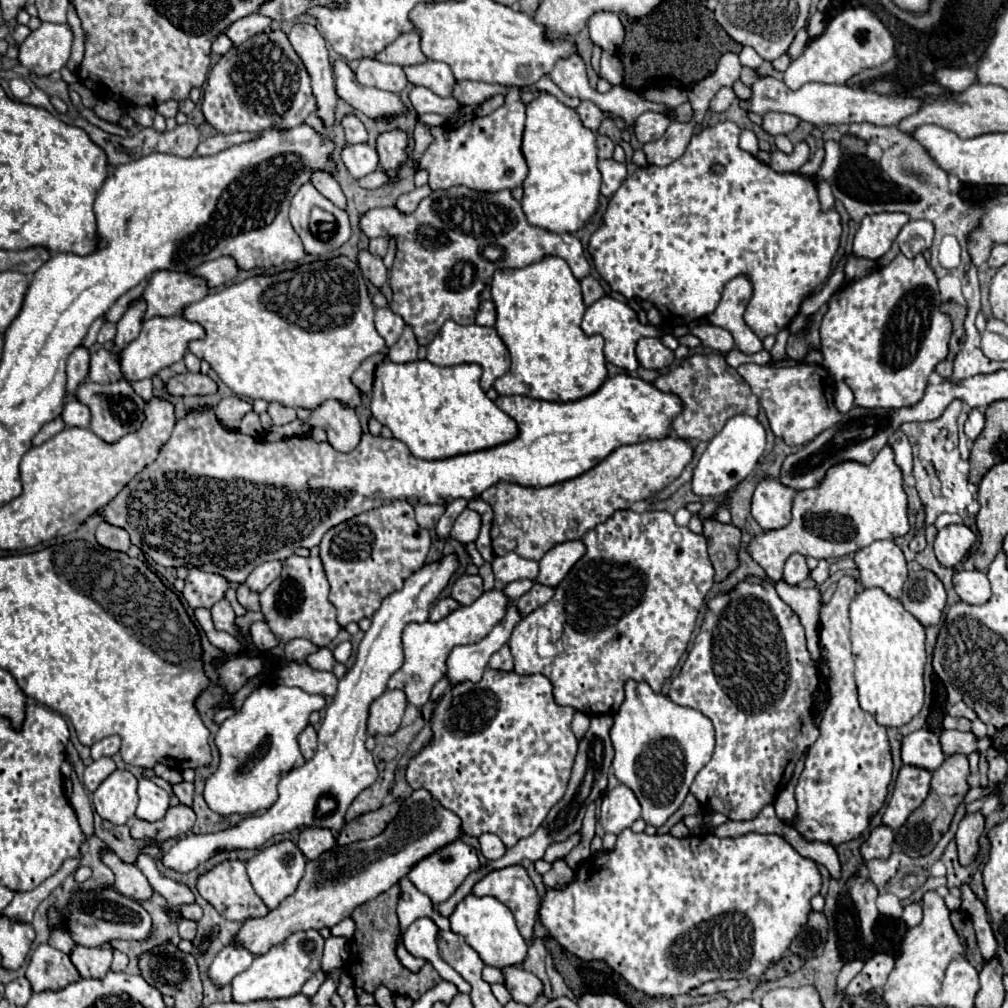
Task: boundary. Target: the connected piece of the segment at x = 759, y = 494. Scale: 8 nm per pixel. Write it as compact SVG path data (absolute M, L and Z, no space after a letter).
M765 476L753 492L751 514L763 530L777 530L791 520L791 500L795 490L775 478Z

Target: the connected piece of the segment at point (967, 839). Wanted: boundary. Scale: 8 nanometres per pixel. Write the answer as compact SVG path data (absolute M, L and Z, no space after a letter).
M981 812L965 814L965 818L959 822L955 840L957 840L957 850L959 850L959 862L963 866L971 864L973 858L977 856L977 840L983 834L983 826L985 826L985 818Z

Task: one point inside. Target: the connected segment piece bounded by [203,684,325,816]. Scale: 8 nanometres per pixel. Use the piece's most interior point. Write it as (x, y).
(270, 719)

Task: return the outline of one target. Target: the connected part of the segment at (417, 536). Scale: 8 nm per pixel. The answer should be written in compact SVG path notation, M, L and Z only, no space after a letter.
M391 502L333 526L323 536L319 548L331 584L329 600L337 608L337 622L345 628L349 622L371 618L383 598L403 588L405 578L425 564L429 546L431 536L415 522L415 512L409 502Z

